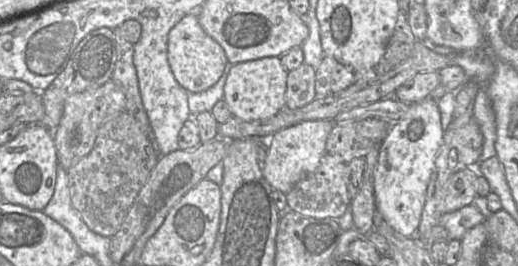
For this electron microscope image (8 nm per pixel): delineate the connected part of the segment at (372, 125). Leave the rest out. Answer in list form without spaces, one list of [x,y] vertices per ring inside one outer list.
[[[374,117],[334,123],[327,138],[326,151],[340,155],[345,163],[365,158],[375,145],[381,145],[391,124]]]

